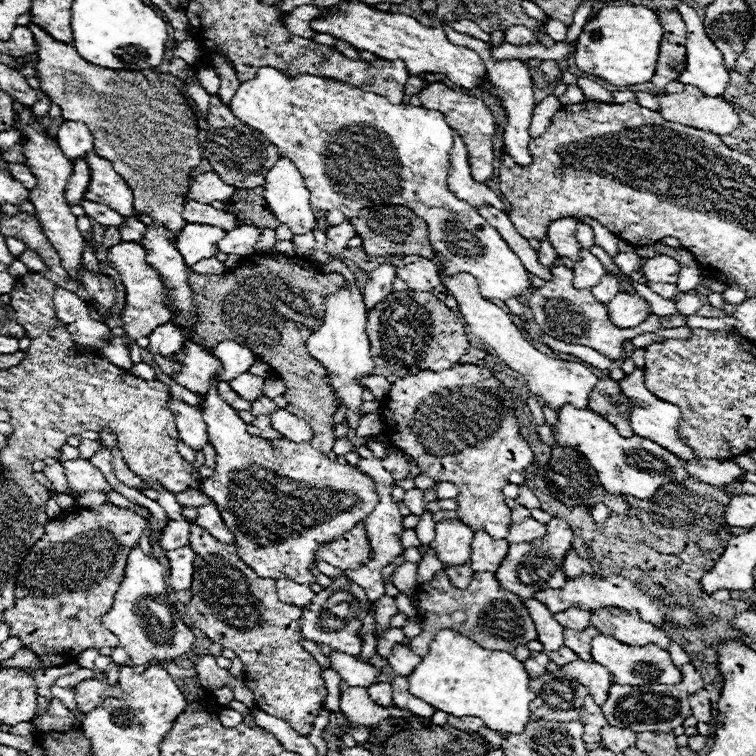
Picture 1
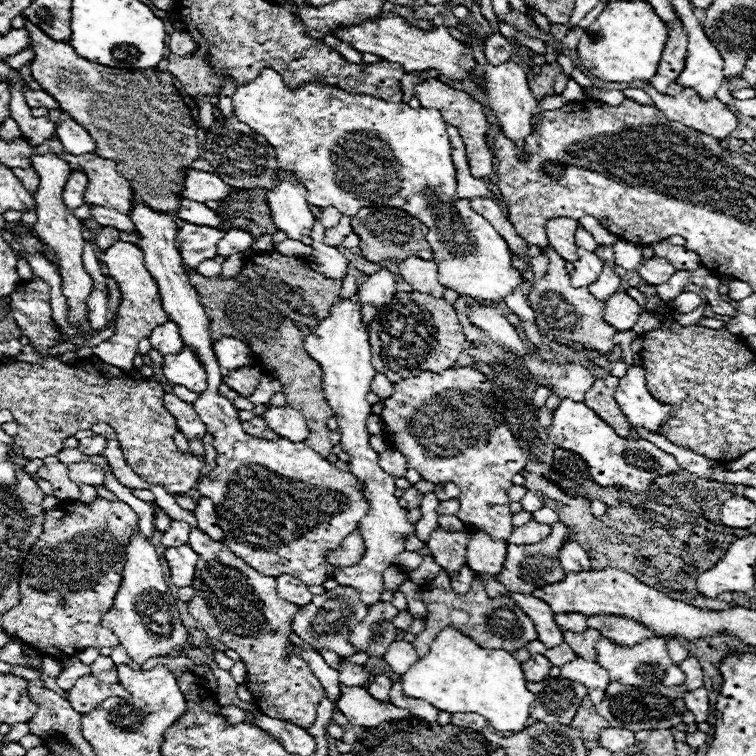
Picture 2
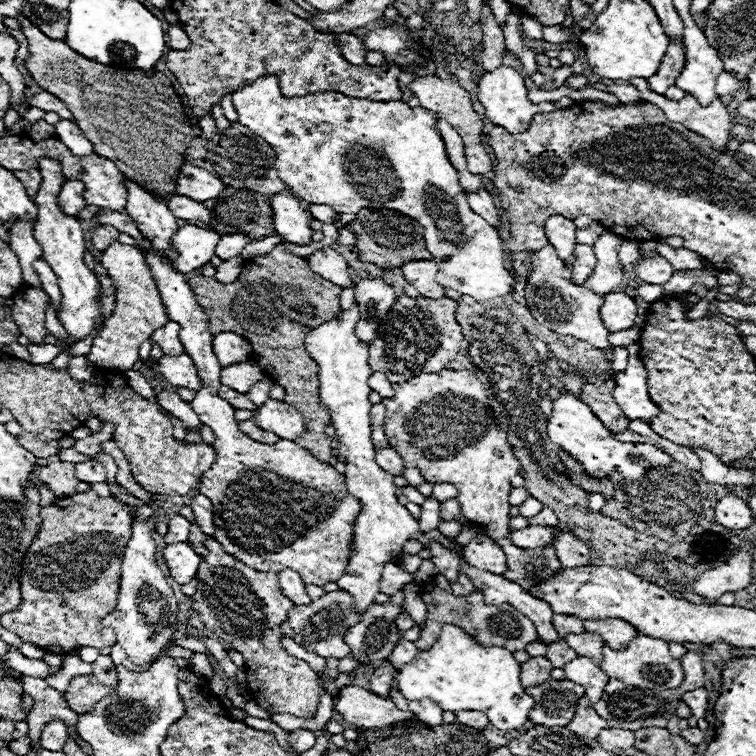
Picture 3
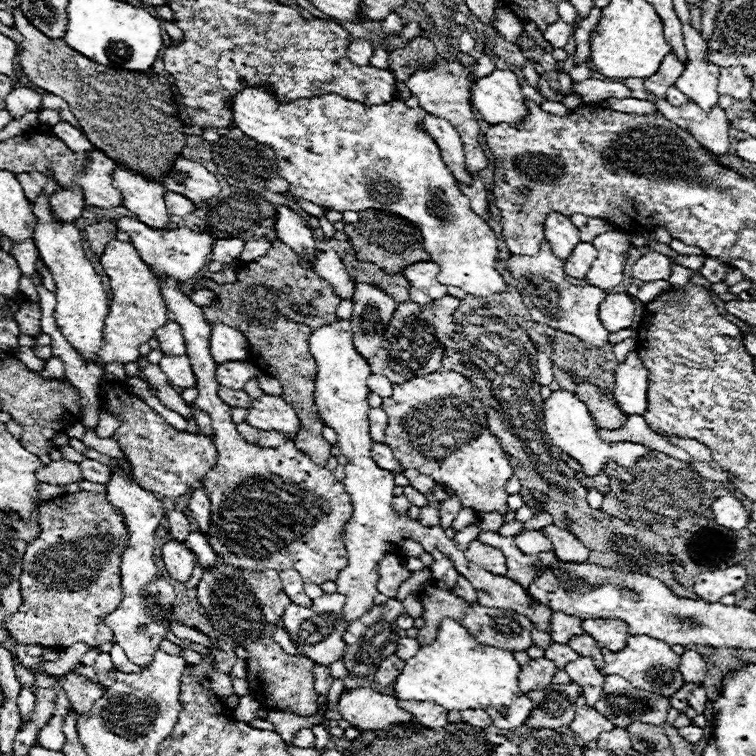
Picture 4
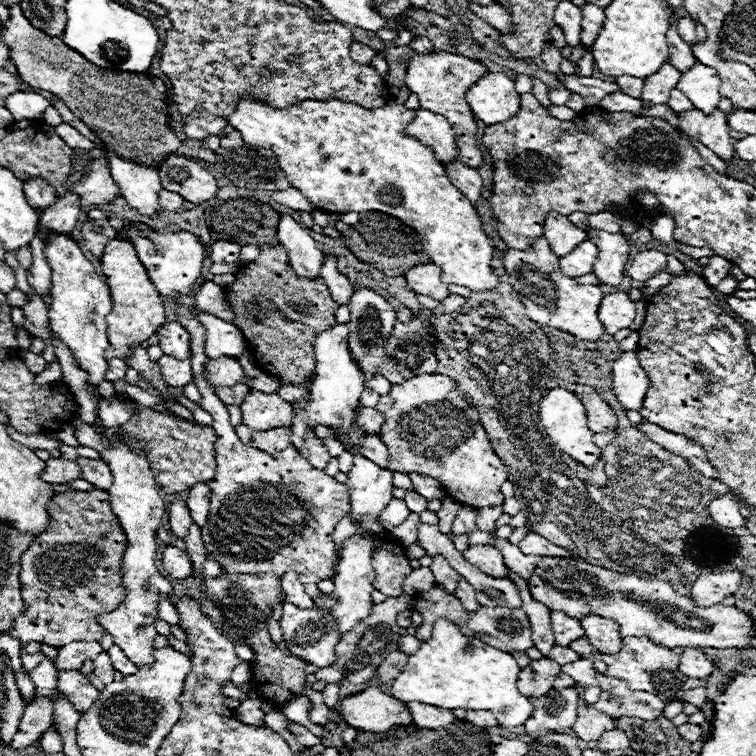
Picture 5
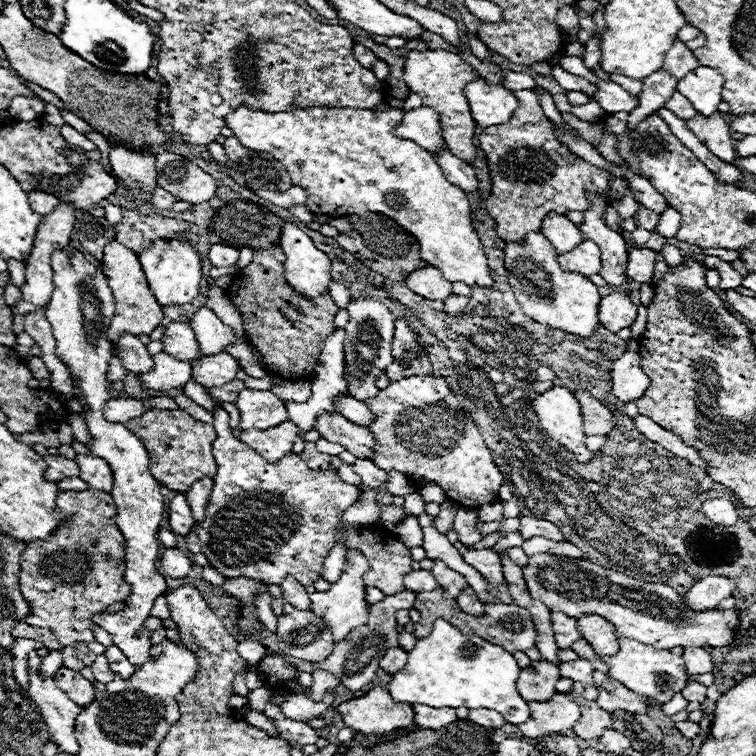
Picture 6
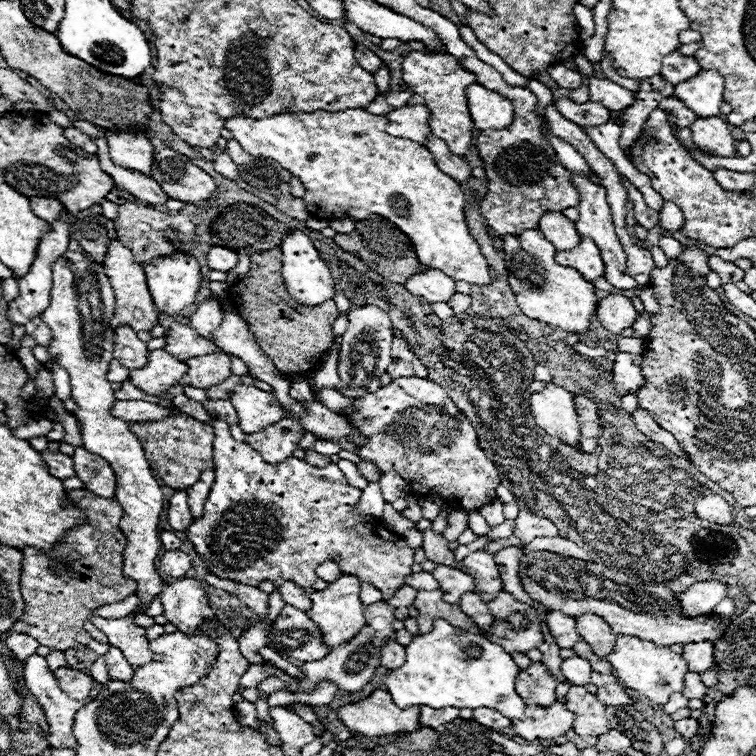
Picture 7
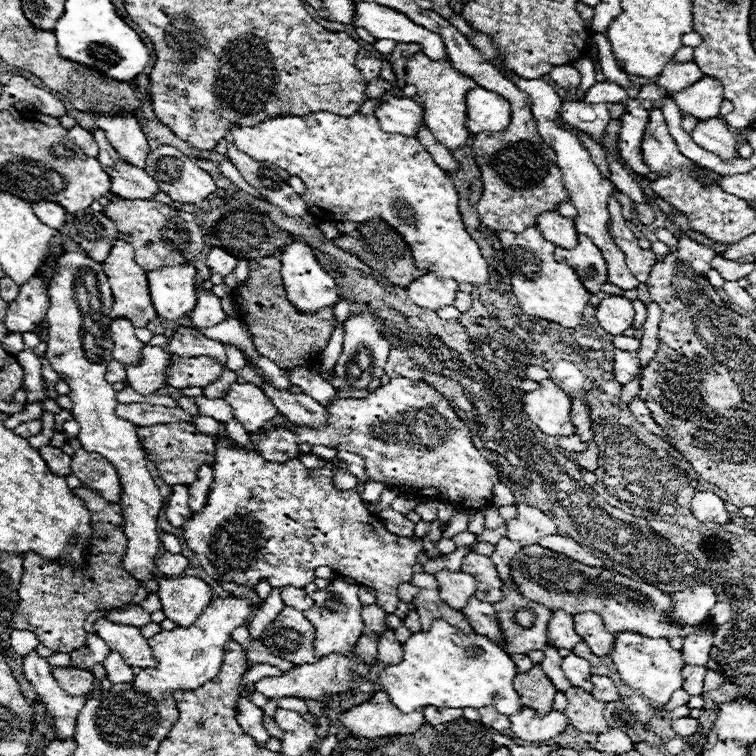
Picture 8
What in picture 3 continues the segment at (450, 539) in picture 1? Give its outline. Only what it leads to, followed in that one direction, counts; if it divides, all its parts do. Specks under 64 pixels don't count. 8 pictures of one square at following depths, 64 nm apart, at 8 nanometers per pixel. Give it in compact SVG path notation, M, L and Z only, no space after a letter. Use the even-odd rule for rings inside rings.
M430 542L430 552L432 552L432 562L436 566L436 574L444 576L448 582L454 582L460 574L456 552L446 550L444 546L440 546L436 542Z

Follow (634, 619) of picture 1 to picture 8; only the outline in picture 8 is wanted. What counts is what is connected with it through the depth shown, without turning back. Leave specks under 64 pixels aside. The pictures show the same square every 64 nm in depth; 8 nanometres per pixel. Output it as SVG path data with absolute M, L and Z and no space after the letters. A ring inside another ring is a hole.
M594 612L574 614L574 628L596 656L604 656L610 652L614 644L614 634L610 634L604 628L602 618L598 614Z

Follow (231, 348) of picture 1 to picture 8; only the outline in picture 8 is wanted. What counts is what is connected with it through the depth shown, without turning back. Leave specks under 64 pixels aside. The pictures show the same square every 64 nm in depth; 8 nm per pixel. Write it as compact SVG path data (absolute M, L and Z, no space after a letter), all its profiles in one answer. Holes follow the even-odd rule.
M196 284L196 308L190 316L194 328L208 328L208 326L216 326L220 324L226 314L220 306L220 298L214 296L210 290L204 290L200 284Z

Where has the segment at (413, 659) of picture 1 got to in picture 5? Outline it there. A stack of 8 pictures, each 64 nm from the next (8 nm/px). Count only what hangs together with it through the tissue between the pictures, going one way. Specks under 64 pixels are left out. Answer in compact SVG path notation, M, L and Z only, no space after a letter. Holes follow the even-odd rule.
M410 634L400 636L400 640L398 640L398 650L402 650L408 656L414 654L418 650L418 646L420 646L420 640L416 636L410 636Z

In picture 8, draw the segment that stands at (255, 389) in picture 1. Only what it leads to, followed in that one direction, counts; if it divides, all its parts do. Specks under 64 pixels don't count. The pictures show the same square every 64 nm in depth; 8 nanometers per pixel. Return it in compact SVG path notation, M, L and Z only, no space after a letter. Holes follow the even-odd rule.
M170 354L174 364L170 364L168 372L168 384L174 388L188 388L188 386L200 386L204 388L212 380L216 380L224 366L220 366L214 358L200 356L200 358L180 358L176 354Z

